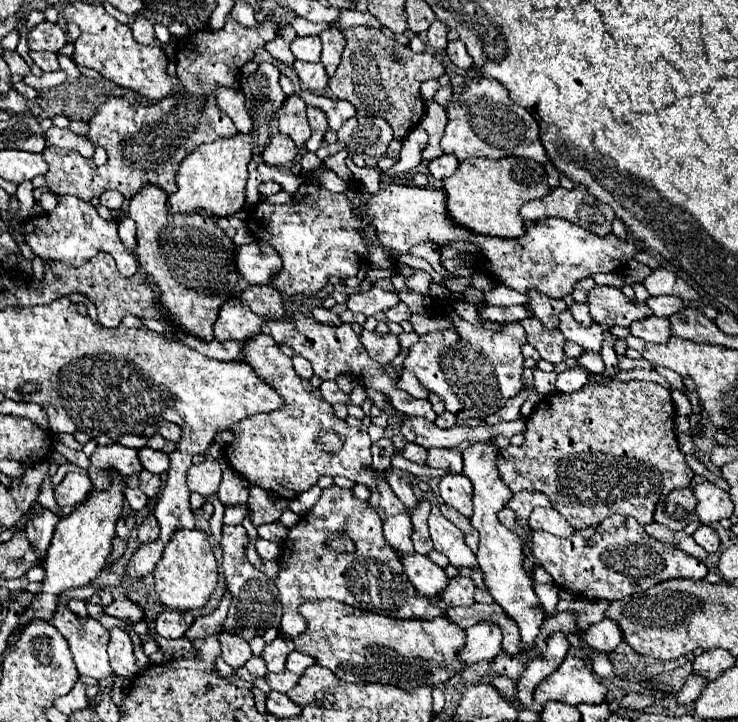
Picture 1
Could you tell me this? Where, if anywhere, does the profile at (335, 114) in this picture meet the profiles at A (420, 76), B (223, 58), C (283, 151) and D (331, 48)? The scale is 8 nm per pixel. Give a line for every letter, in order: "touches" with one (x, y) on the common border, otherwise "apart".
A: touches (346, 100)
B: apart
C: apart
D: apart

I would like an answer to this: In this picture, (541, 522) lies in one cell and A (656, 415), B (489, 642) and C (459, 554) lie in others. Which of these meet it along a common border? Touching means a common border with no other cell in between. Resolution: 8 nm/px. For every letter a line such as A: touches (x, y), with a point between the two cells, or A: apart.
A: touches (564, 517)
B: apart
C: apart

